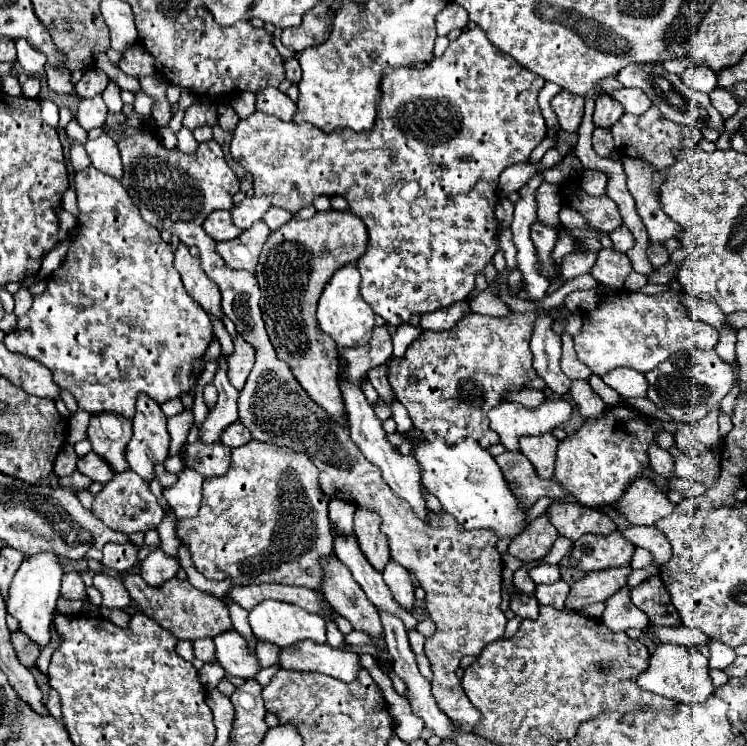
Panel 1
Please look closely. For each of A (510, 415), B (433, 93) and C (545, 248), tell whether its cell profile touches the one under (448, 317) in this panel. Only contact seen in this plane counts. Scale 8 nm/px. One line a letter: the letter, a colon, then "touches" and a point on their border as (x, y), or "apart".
A: apart
B: touches (443, 307)
C: apart

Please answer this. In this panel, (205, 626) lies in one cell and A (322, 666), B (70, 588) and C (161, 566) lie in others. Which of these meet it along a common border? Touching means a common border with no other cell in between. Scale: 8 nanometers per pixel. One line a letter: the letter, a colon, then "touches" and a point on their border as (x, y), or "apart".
A: apart
B: apart
C: touches (154, 585)

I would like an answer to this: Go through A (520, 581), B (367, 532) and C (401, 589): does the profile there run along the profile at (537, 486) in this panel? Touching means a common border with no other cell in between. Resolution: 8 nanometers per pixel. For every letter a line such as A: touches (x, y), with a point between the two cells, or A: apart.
A: apart
B: apart
C: apart

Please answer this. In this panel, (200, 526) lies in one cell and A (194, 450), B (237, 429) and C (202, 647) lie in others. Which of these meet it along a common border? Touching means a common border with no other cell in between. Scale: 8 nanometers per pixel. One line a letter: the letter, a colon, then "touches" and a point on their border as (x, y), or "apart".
A: touches (226, 471)
B: touches (243, 444)
C: apart

